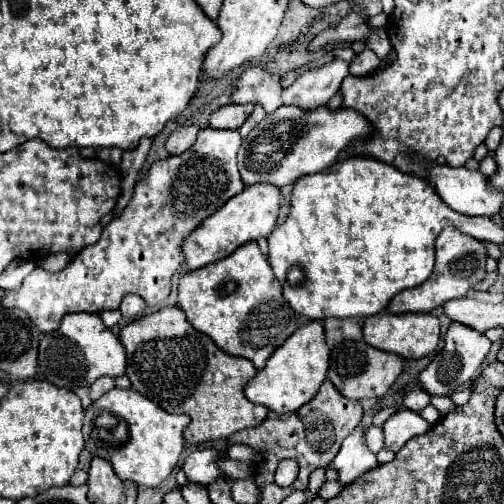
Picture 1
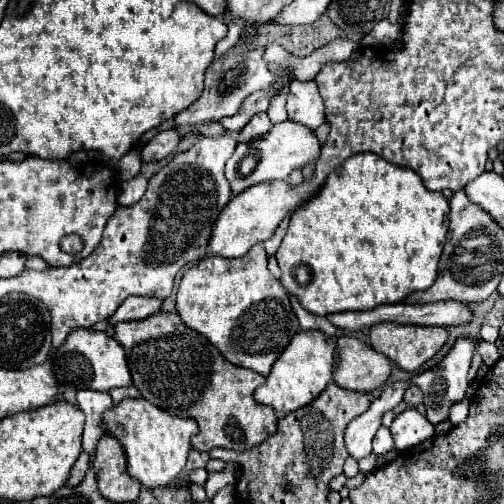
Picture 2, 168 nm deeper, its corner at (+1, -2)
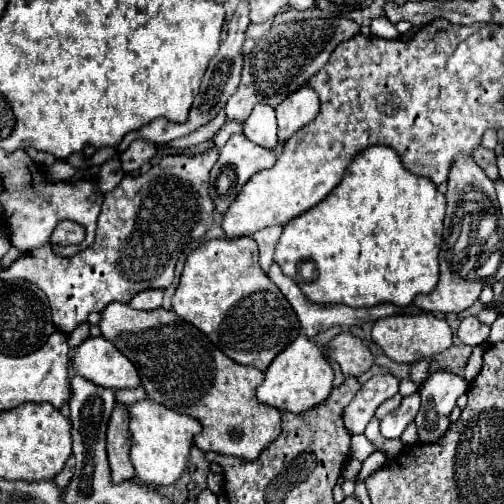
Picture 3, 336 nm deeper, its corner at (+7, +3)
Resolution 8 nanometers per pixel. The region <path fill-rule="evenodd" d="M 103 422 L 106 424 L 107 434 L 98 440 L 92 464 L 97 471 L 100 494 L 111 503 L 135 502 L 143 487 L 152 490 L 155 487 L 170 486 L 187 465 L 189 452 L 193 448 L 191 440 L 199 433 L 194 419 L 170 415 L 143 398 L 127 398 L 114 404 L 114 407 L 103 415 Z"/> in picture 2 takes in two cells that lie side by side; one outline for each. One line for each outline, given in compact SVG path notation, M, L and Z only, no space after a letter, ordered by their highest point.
M127 398L103 415L107 434L123 445L128 474L150 490L170 486L187 465L192 438L199 433L194 419L176 417L143 398Z
M112 434L98 440L93 467L97 471L100 494L111 503L135 502L141 493L142 484L128 474L127 458L123 445Z

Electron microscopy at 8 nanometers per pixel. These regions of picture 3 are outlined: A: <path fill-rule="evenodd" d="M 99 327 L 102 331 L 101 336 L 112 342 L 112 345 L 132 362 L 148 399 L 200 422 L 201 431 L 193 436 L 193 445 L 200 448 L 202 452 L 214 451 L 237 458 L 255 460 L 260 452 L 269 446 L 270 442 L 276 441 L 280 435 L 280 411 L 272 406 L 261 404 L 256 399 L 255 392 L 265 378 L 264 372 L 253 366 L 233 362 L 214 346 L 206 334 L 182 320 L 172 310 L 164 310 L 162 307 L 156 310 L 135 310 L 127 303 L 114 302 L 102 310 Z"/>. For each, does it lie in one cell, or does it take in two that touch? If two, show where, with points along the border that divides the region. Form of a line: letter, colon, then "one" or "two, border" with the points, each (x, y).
A: one

